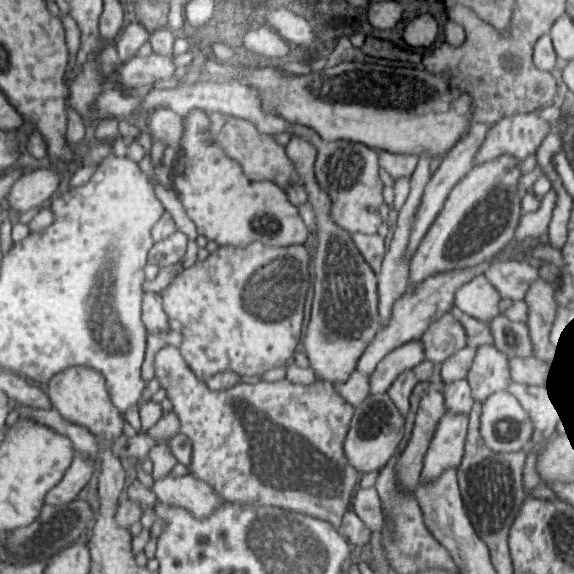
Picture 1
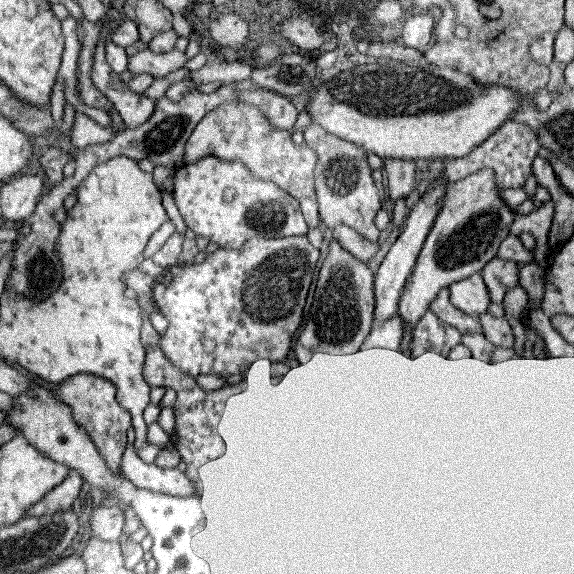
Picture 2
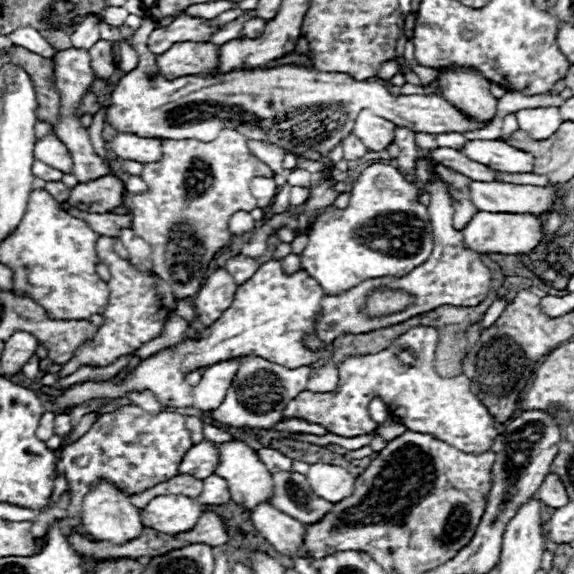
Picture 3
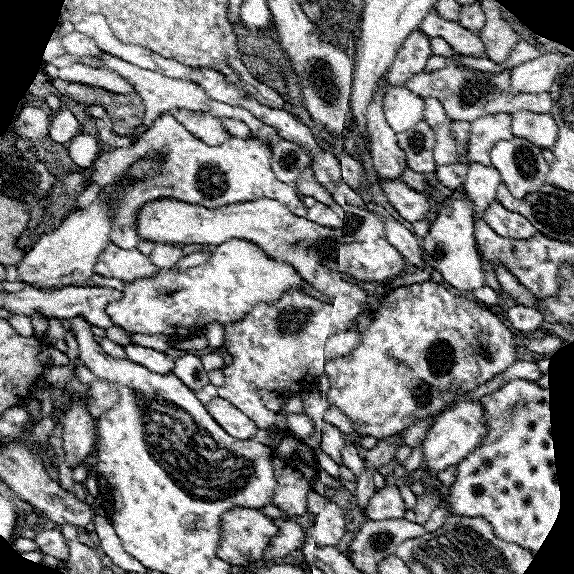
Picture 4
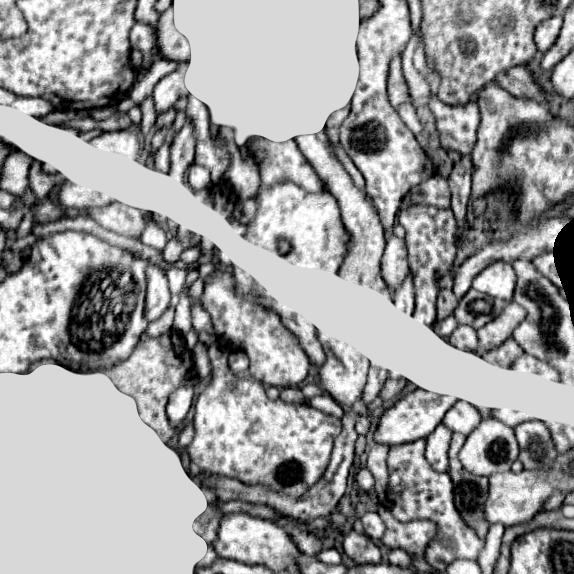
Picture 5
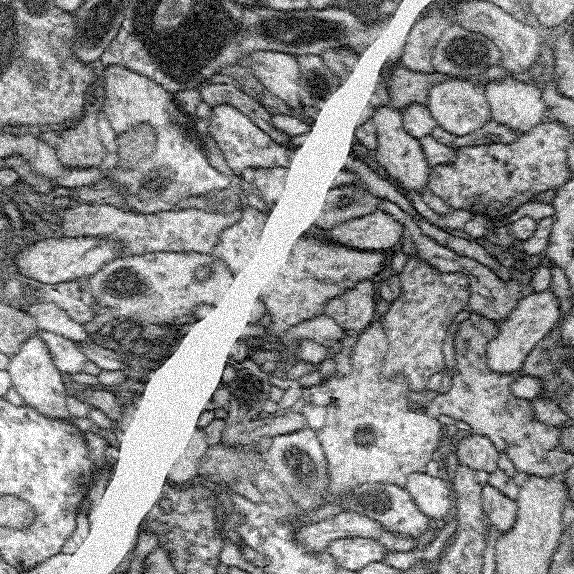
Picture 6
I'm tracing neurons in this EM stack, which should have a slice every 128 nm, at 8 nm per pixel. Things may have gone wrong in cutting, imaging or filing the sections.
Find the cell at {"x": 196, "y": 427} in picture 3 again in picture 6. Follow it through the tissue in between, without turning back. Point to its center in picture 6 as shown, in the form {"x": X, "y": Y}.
{"x": 435, "y": 203}

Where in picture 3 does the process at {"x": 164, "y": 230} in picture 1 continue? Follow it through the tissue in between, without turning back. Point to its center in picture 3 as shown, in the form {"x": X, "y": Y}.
{"x": 461, "y": 164}

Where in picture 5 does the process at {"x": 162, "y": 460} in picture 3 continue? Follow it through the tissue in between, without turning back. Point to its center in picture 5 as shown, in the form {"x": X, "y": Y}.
{"x": 418, "y": 491}

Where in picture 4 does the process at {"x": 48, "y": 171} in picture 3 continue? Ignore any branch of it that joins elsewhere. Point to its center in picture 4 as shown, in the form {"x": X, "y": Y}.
{"x": 375, "y": 541}

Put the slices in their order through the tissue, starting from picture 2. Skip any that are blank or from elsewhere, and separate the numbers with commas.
2, 1, 4, 5, 6, 3

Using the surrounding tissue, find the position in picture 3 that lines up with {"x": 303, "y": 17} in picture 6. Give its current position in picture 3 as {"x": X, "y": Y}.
{"x": 319, "y": 544}

